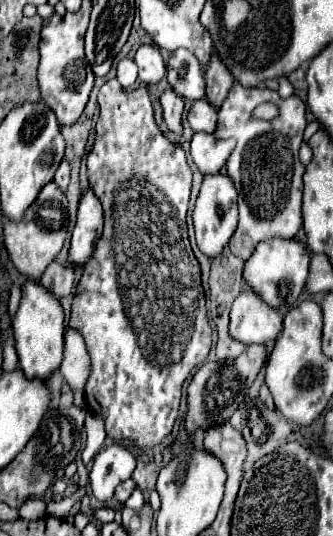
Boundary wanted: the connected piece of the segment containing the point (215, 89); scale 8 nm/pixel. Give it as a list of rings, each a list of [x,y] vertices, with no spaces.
[[[212,50],[212,56],[210,56],[210,62],[204,66],[204,78],[206,78],[206,98],[208,98],[208,102],[212,102],[216,108],[220,108],[220,104],[228,96],[228,90],[234,84],[234,78],[224,68],[220,58],[216,58],[214,50]]]

